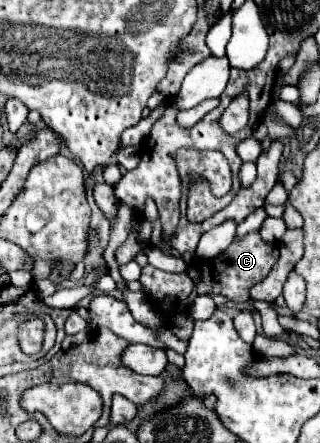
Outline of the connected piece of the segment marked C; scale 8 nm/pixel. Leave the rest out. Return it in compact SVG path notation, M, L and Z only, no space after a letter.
M258 232L246 234L244 238L234 240L224 254L220 254L214 260L204 260L192 268L188 268L190 278L198 284L198 294L222 294L232 302L246 302L250 298L248 290L250 286L262 282L274 264L278 262L278 246L272 242L264 242Z

